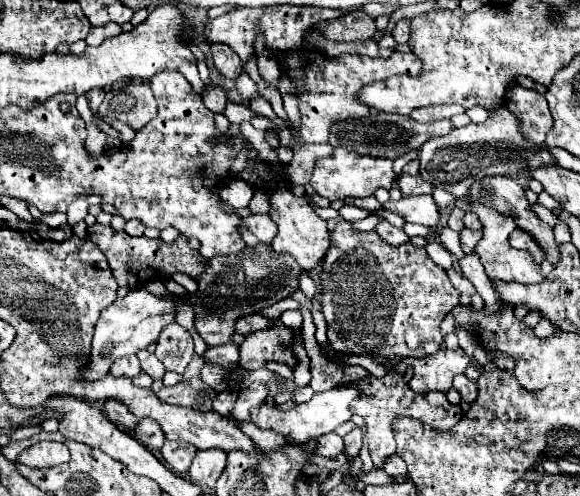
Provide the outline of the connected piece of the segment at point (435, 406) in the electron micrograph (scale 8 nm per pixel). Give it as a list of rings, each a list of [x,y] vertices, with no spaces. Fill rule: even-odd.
[[[399,357],[389,359],[387,373],[383,377],[375,377],[375,375],[367,375],[363,379],[345,379],[339,383],[339,387],[355,387],[359,391],[359,395],[353,399],[351,403],[351,413],[361,415],[365,419],[365,427],[367,427],[367,443],[369,443],[369,453],[371,459],[375,463],[375,467],[383,465],[383,459],[391,457],[395,453],[395,439],[393,439],[393,431],[391,431],[391,419],[393,415],[409,415],[415,419],[421,419],[423,423],[427,423],[433,429],[439,431],[447,431],[451,427],[455,427],[461,419],[463,419],[463,409],[461,405],[453,405],[447,401],[445,393],[441,391],[425,391],[425,393],[415,393],[405,375],[395,371],[395,365],[399,363]]]

